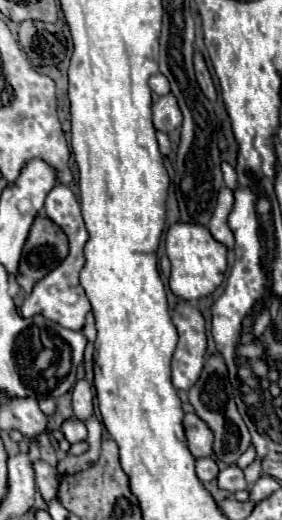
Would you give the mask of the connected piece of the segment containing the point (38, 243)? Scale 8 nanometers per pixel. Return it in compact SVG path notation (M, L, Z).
M36 216L22 250L16 282L26 294L68 256L68 238L48 216Z

